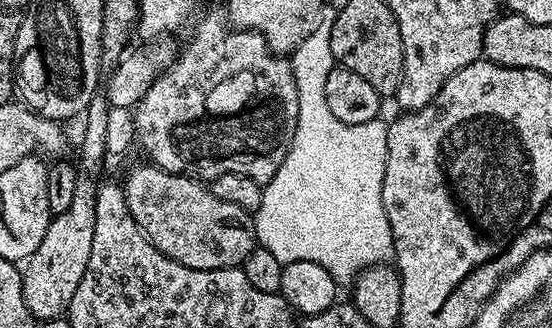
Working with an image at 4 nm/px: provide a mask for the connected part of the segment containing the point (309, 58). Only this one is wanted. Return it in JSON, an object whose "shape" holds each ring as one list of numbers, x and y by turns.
{"shape":[[323,16,316,31,312,31,312,35,308,35,308,39,304,39,304,43,300,43,300,47,289,54,292,75,296,75,296,135,284,163,280,163,280,171,276,171,276,175,265,182,260,207,252,216,258,245,272,251,282,266,301,261,320,263,320,267,324,267,334,281,350,283,361,269,389,262,394,252,392,227,382,202,384,167,388,155,388,125,382,119,349,125,340,123,340,119,332,115,324,99,324,83,336,67,330,42,333,22,333,16]]}

